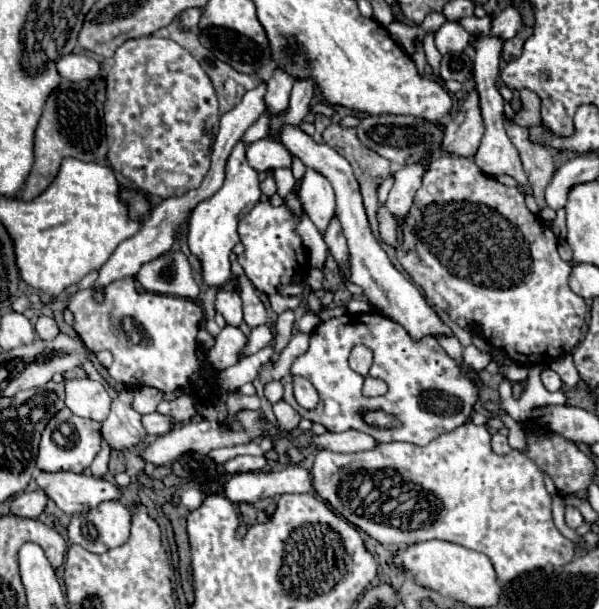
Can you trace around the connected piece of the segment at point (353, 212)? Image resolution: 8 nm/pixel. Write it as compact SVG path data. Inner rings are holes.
M282 124L276 130L276 134L280 136L280 142L290 150L292 156L300 158L308 168L322 172L332 182L332 188L336 192L336 214L340 218L342 232L344 232L344 236L348 240L348 248L350 248L350 268L352 268L350 282L360 286L364 290L366 298L370 300L370 304L374 304L378 310L382 310L384 316L402 324L410 332L410 336L422 338L422 336L452 334L450 328L446 328L442 324L442 320L438 318L438 314L428 306L428 302L418 292L418 288L412 282L408 282L408 278L404 278L404 274L392 266L386 252L380 248L378 240L374 238L370 224L368 224L368 218L366 218L366 212L364 212L364 206L362 206L360 188L358 188L358 182L352 174L348 160L344 156L340 156L328 144L316 142L310 134L306 134L296 124Z

